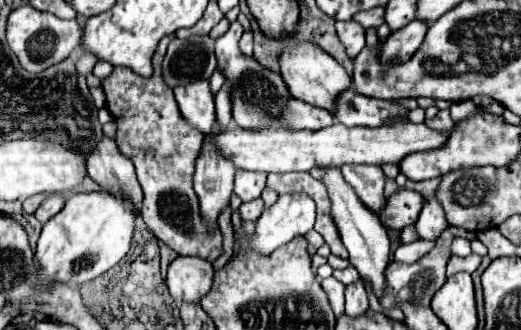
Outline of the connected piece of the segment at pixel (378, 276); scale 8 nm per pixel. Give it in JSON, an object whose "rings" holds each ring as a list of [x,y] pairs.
{"rings":[[[326,168],[326,176],[322,178],[322,182],[328,186],[328,194],[332,200],[332,216],[338,226],[340,238],[350,254],[350,264],[360,272],[360,276],[366,276],[372,282],[372,288],[376,292],[376,296],[380,298],[382,290],[386,286],[384,284],[384,270],[390,260],[390,240],[388,240],[386,228],[382,226],[382,222],[378,220],[376,214],[368,212],[368,208],[360,200],[356,200],[358,196],[344,182],[338,168]]]}

